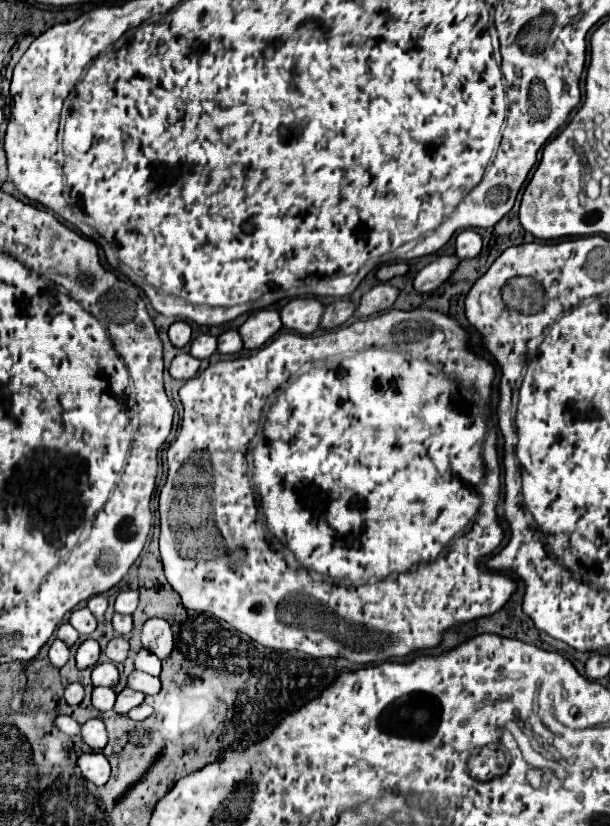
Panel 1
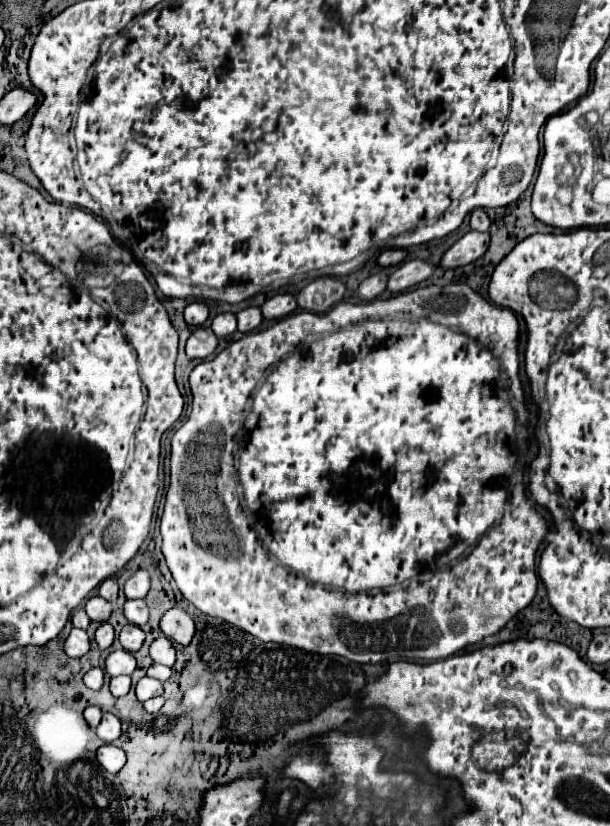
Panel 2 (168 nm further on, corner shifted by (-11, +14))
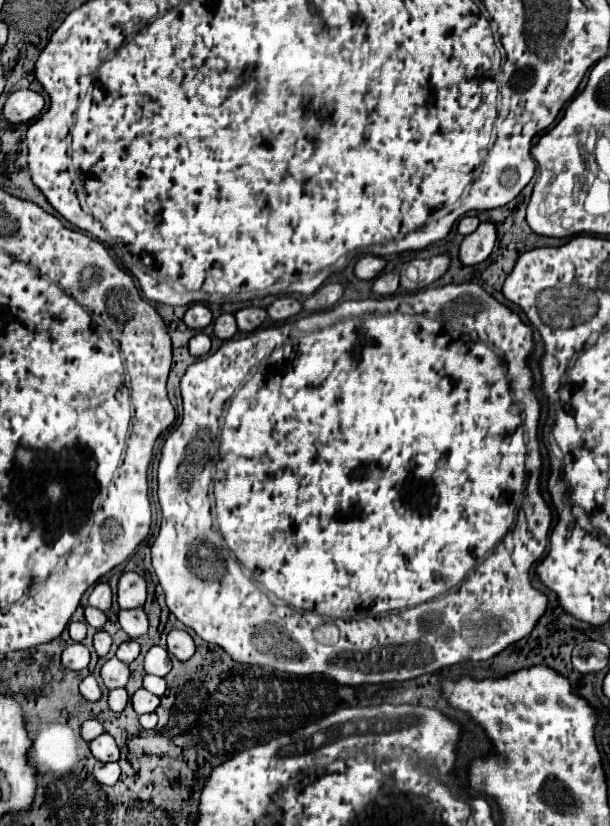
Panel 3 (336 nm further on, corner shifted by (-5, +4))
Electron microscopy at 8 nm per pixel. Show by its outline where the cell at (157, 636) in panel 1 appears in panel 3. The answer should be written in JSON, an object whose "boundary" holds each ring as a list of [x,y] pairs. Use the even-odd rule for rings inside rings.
{"boundary":[[[170,630],[168,632],[168,652],[182,662],[192,658],[192,654],[194,654],[192,636],[184,630]]]}

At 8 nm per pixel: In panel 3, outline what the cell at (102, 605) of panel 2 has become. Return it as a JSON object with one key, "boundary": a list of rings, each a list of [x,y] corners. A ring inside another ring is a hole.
{"boundary":[[[92,606],[84,608],[84,616],[86,616],[86,624],[94,626],[96,630],[102,630],[102,626],[106,624],[106,614],[102,610],[92,608]]]}

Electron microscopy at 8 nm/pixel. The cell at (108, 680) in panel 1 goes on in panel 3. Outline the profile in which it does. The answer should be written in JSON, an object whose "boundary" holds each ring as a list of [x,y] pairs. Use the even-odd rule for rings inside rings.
{"boundary":[[[110,658],[104,666],[102,666],[102,682],[108,690],[112,688],[122,688],[128,682],[128,666],[124,662],[120,662],[118,658]]]}

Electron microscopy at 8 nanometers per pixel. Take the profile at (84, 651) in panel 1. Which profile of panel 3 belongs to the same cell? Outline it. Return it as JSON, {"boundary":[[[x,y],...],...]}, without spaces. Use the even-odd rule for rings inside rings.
{"boundary":[[[98,630],[98,632],[94,634],[94,648],[96,648],[96,654],[98,654],[98,656],[106,656],[108,650],[110,650],[110,644],[112,644],[112,638],[110,638],[108,632]]]}

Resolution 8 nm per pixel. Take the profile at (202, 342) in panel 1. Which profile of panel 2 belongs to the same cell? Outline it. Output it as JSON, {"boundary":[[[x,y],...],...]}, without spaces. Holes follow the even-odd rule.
{"boundary":[[[226,312],[226,314],[218,314],[214,320],[212,320],[212,330],[218,338],[224,338],[232,332],[236,332],[236,316],[232,312]]]}

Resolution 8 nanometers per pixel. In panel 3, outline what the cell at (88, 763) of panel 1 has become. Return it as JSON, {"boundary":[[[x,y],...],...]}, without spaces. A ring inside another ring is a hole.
{"boundary":[[[96,762],[96,766],[94,766],[94,776],[96,776],[96,780],[98,780],[100,784],[112,786],[112,784],[116,784],[116,780],[118,780],[118,776],[120,776],[120,766],[118,766],[116,762],[108,762],[108,764]]]}

